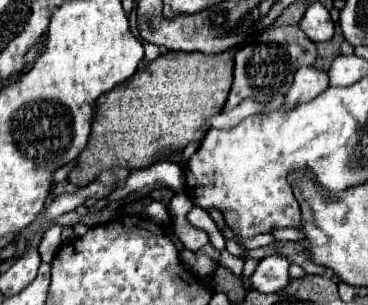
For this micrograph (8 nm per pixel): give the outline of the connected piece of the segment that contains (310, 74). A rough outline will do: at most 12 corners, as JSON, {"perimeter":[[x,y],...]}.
{"perimeter":[[300,67],[284,109],[312,101],[328,87],[328,75]]}

